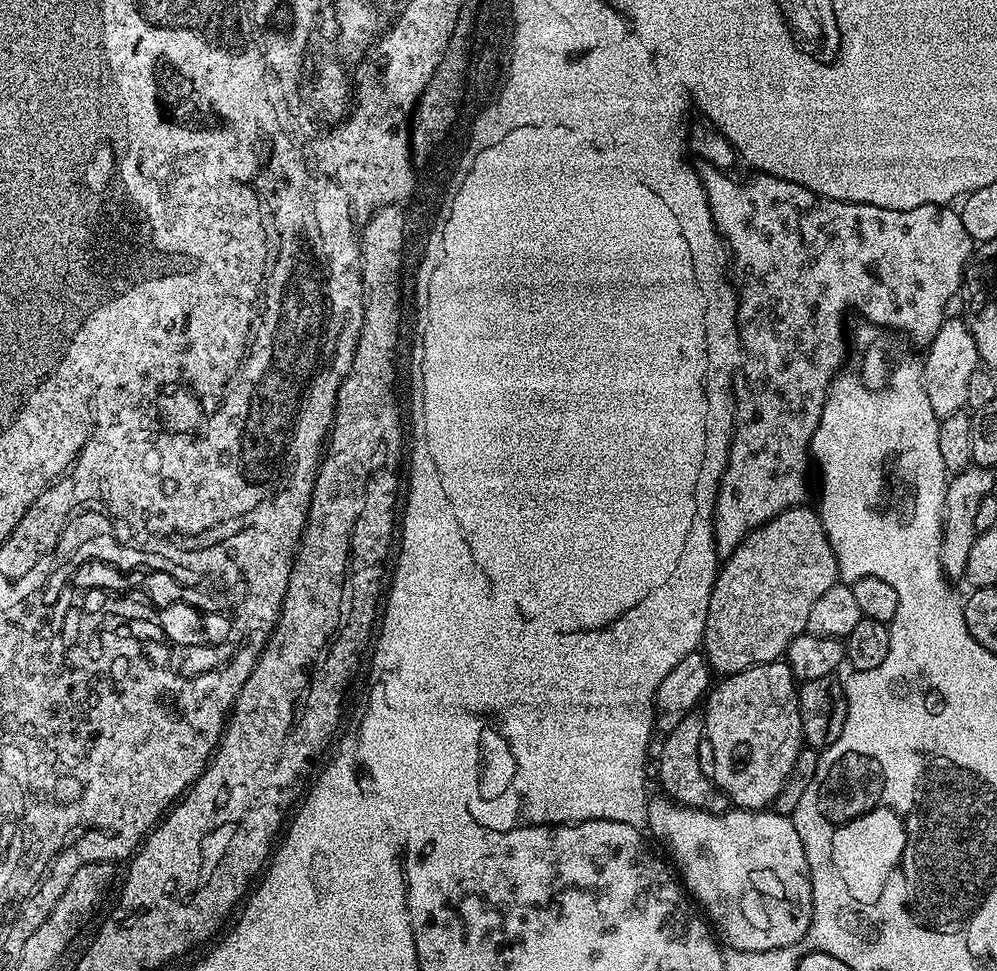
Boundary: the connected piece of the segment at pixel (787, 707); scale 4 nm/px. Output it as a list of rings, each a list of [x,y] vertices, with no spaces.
[[[779,658],[740,673],[725,675],[703,701],[702,717],[706,748],[708,752],[712,751],[710,776],[715,787],[724,792],[736,808],[767,809],[771,805],[768,803],[783,790],[804,744],[798,681],[787,663]]]

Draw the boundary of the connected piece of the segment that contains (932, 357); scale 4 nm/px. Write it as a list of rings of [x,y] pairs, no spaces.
[[[960,318],[945,319],[936,337],[933,338],[931,344],[927,345],[926,352],[928,352],[928,357],[924,356],[922,360],[923,381],[934,414],[943,418],[955,412],[965,411],[969,407],[967,386],[970,376],[980,364],[978,346],[967,324]]]

